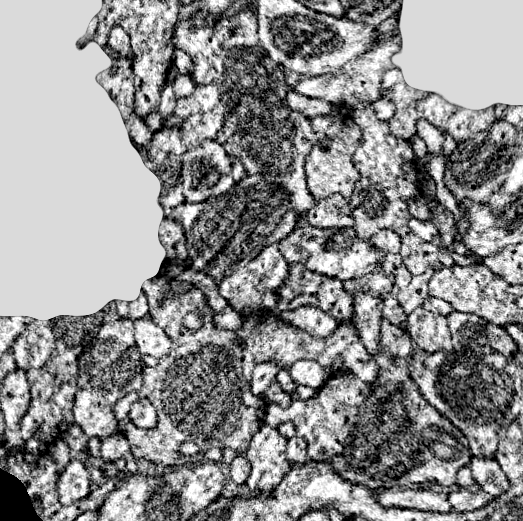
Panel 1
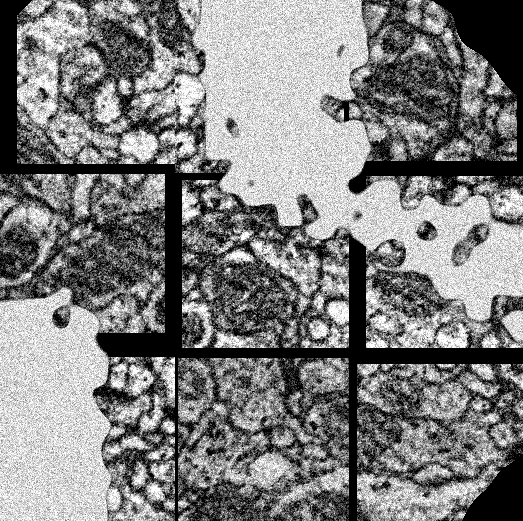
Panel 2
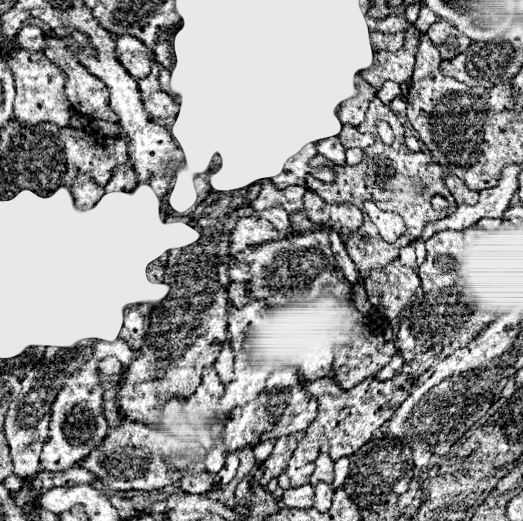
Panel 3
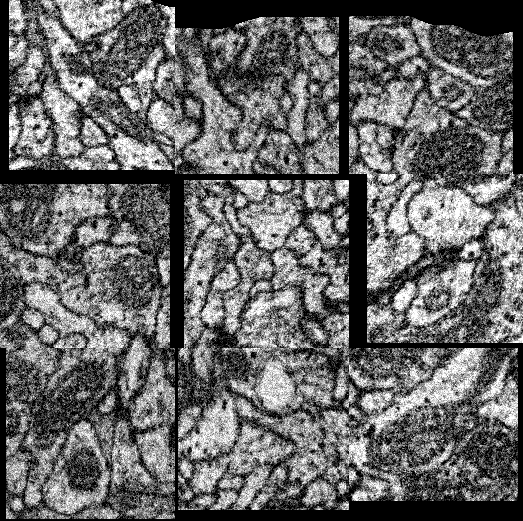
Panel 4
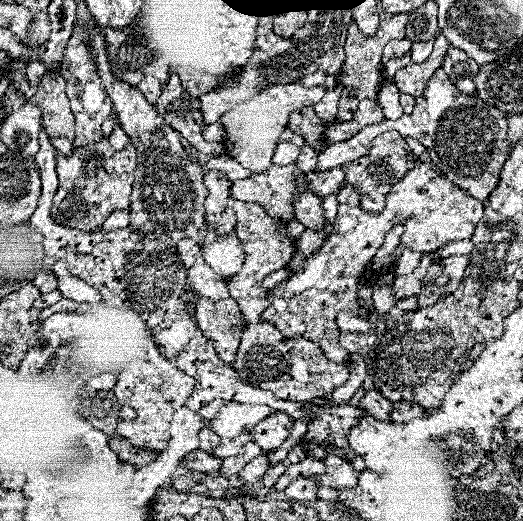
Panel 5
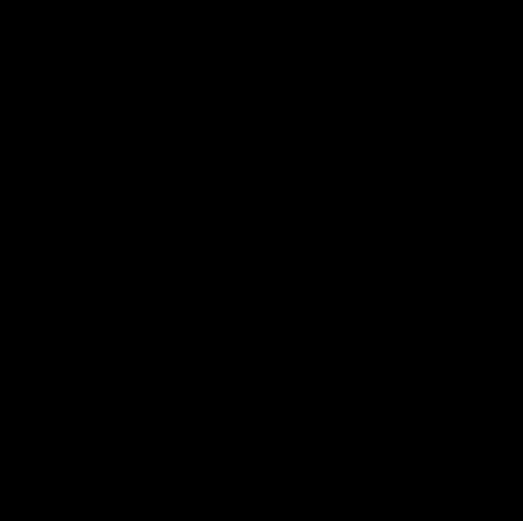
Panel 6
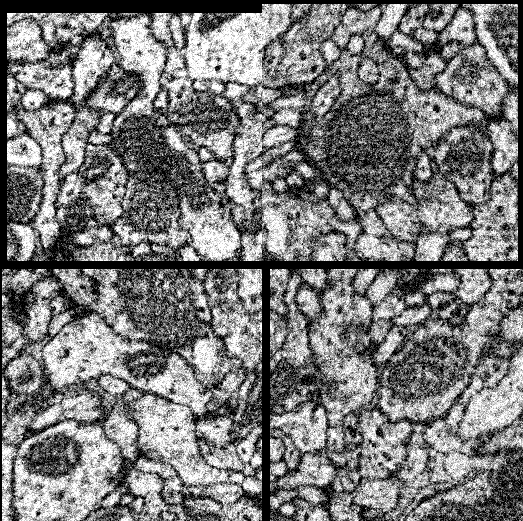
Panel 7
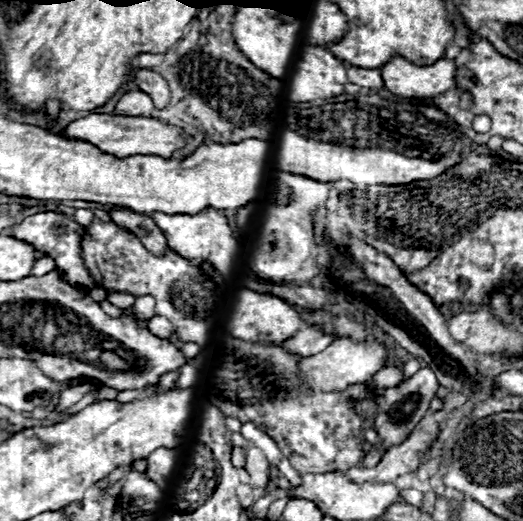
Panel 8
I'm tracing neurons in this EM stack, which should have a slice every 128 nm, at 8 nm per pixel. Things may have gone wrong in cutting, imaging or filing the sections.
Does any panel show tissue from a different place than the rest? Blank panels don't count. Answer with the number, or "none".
8

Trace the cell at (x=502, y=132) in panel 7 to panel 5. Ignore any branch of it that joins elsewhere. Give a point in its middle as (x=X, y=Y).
(x=518, y=124)

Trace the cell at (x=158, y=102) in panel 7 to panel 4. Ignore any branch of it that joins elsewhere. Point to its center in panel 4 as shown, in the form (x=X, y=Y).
(x=129, y=95)

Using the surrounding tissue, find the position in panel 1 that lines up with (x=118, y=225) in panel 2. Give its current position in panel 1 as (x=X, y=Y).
(x=299, y=128)

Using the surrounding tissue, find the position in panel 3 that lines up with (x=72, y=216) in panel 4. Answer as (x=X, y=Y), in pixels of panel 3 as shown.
(x=87, y=183)

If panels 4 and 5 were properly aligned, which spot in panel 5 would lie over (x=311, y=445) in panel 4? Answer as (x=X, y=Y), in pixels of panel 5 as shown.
(x=328, y=431)

